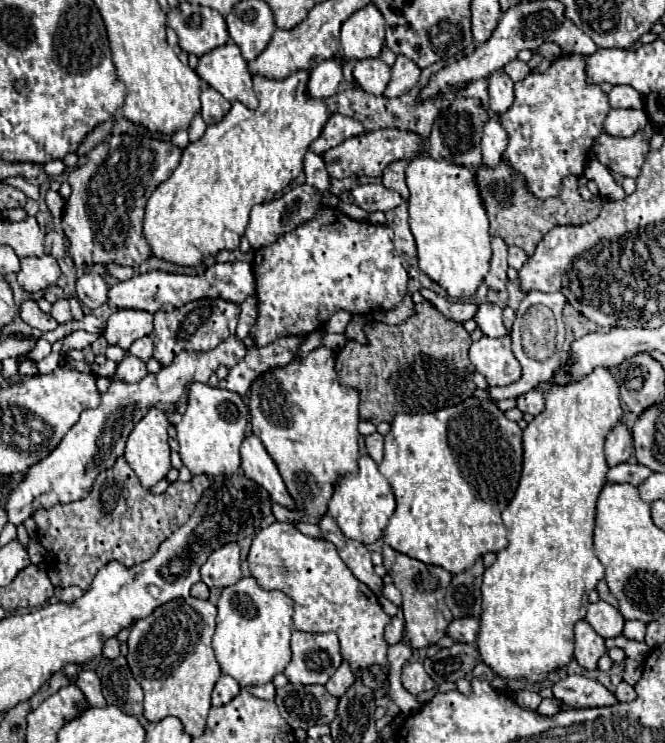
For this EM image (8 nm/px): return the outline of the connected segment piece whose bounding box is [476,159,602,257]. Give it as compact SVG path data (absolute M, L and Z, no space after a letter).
M502 159L496 167L480 165L476 171L476 187L482 197L484 209L490 219L490 235L502 237L506 245L516 245L524 249L524 253L530 257L538 245L538 241L556 225L582 225L592 221L600 209L602 201L584 201L578 191L578 179L576 175L568 175L562 179L562 191L554 199L534 199L530 191L526 191L526 179Z

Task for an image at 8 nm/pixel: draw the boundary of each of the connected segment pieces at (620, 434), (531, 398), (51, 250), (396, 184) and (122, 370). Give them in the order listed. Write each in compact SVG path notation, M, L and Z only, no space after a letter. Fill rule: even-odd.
M620 421L616 423L608 437L606 437L606 443L604 443L604 453L606 453L606 461L610 467L618 465L618 463L624 463L630 459L630 455L634 453L634 447L632 447L632 435L628 431L628 427Z
M530 391L526 395L520 395L518 399L518 409L522 413L530 413L530 415L540 415L544 411L544 405L542 405L542 393L540 391Z
M50 231L46 235L46 243L44 243L44 251L46 255L52 255L54 259L62 259L66 253L66 245L64 245L64 237L56 231Z
M394 161L386 167L384 171L384 177L382 177L382 183L388 187L388 189L394 189L402 195L402 199L408 199L408 187L406 187L406 177L404 177L404 171L406 171L406 161Z
M126 355L118 367L116 367L116 375L114 379L122 379L128 383L138 383L144 375L146 375L146 363L140 359L134 359L134 355Z

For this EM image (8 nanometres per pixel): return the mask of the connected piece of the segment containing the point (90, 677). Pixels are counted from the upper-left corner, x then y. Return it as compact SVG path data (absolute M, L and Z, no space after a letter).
M80 671L74 683L84 691L86 699L92 707L106 707L106 699L100 689L100 679L94 671Z

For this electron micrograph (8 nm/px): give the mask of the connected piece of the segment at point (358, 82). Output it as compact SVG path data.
M362 59L354 65L354 85L366 93L382 95L390 81L390 67L380 59Z

